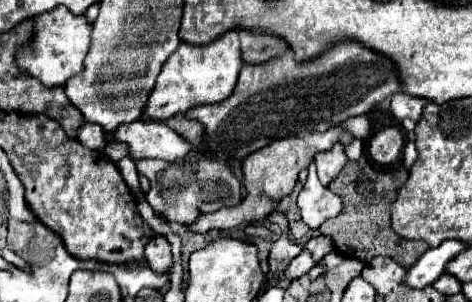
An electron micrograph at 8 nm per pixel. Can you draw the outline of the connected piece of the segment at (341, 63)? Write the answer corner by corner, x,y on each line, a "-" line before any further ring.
341,42
333,46
329,52
325,52
323,56
301,64
295,62
293,50
287,50
281,58
255,66
245,64
239,72
239,80
233,94
225,102
195,106
185,114
185,118
197,120
203,128
201,144
193,146
191,150
223,164
231,164
233,160
245,160
249,154
267,146
273,140
289,138
289,136
301,138
311,132
323,132
337,126
339,122
345,122
351,116
367,114
375,104
385,100
387,96
393,96
399,90
401,90
401,82
397,78
393,62
363,48
357,42

